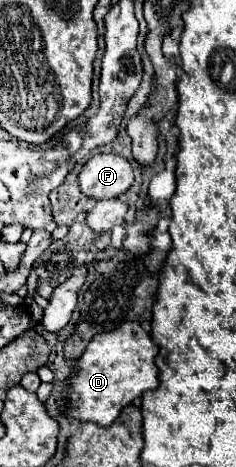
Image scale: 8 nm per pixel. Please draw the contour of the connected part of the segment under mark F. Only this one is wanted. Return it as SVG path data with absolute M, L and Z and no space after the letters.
M98 153L90 157L78 173L80 191L96 201L120 197L134 181L132 165L114 153Z

